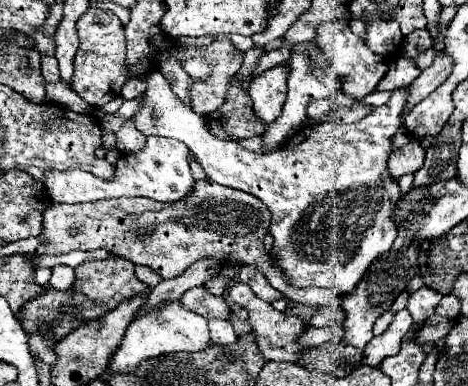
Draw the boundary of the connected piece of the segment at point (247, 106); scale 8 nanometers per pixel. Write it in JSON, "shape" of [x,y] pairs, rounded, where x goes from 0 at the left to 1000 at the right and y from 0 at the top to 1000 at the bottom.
{"shape":[[[506,194],[489,205],[489,231],[476,272],[464,288],[438,298],[438,324],[464,360],[515,365],[528,355],[562,350],[571,329],[562,313],[549,308],[541,262],[528,231],[515,231],[515,215],[506,205]]]}

